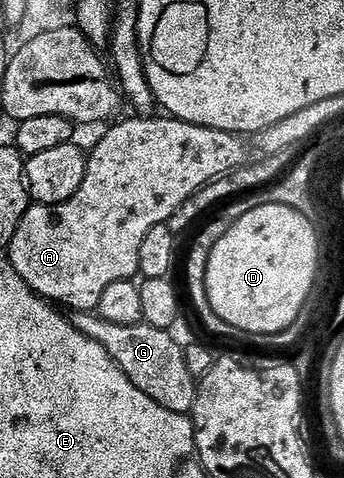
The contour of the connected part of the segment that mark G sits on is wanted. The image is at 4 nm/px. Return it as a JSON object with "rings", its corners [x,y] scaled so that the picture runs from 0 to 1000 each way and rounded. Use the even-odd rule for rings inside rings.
{"rings":[[[212,651],[203,665],[215,688],[227,688],[227,697],[250,697],[262,713],[285,713],[285,722],[320,738],[343,772],[355,772],[355,780],[366,780],[387,805],[424,822],[424,831],[459,839],[459,847],[471,847],[471,856],[494,856],[494,864],[547,868],[555,862],[570,837],[576,793],[552,780],[535,726],[500,703],[497,690],[474,692],[424,674],[331,680],[331,672],[308,672],[288,655],[262,651]]]}

